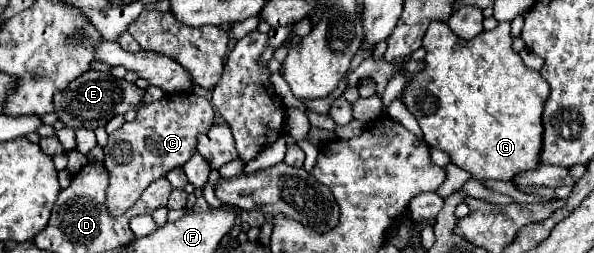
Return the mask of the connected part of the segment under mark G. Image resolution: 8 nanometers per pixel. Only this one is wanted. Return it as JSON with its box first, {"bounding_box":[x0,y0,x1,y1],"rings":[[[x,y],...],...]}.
{"bounding_box":[401,22,551,182],"rings":[[[431,22],[429,30],[427,30],[427,34],[425,34],[425,38],[423,38],[423,48],[427,50],[425,70],[413,76],[411,84],[407,86],[407,90],[405,90],[403,96],[401,96],[403,104],[415,114],[415,118],[417,118],[421,130],[423,130],[423,140],[425,140],[429,146],[435,146],[435,148],[447,152],[447,154],[451,156],[453,164],[457,164],[459,168],[467,170],[473,178],[483,180],[483,182],[485,182],[485,180],[505,180],[505,182],[509,182],[509,180],[513,180],[517,174],[527,172],[527,170],[535,170],[535,168],[541,164],[541,158],[539,158],[539,156],[541,156],[539,152],[541,152],[541,146],[543,146],[543,122],[541,122],[541,114],[543,114],[543,106],[545,106],[545,100],[549,98],[549,90],[551,90],[551,88],[549,88],[549,84],[543,80],[543,76],[541,76],[539,72],[529,70],[529,68],[523,64],[521,56],[513,52],[509,28],[511,28],[511,22],[499,22],[499,26],[497,26],[495,30],[491,30],[491,32],[481,32],[481,34],[477,34],[477,38],[473,38],[471,42],[467,42],[467,40],[461,40],[459,36],[455,36],[455,34],[449,30],[449,26],[447,26],[445,22]]]}

